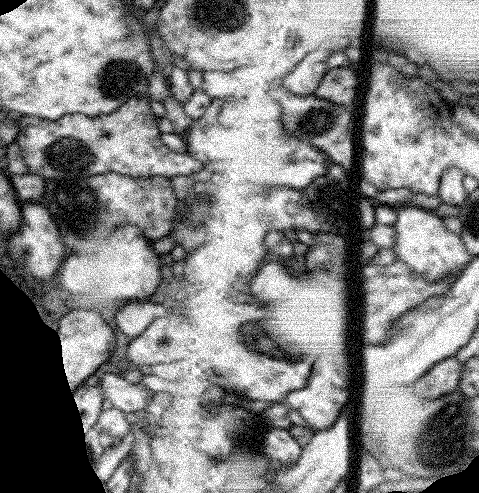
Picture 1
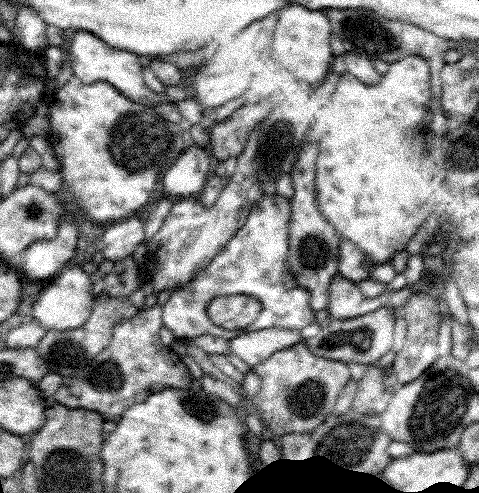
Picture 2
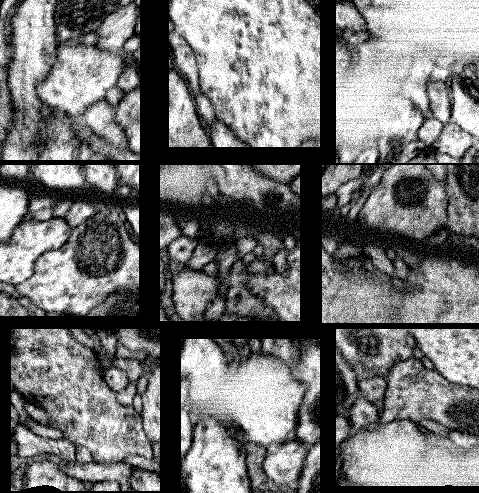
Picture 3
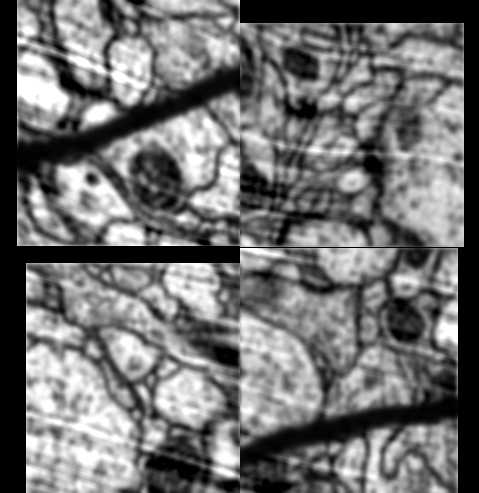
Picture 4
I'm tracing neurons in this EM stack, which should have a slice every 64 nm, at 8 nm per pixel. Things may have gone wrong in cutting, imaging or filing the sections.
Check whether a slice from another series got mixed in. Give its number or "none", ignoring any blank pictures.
none

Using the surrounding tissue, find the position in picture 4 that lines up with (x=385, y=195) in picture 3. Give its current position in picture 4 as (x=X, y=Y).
(x=322, y=63)

